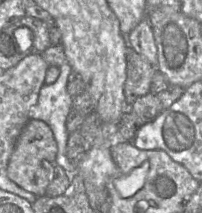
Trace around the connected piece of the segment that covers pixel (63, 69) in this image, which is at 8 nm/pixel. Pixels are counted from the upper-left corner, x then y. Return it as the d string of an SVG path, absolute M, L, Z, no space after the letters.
M65 61L60 67L58 79L41 87L37 103L29 111L30 119L42 120L50 126L57 142L56 163L71 175L76 173L76 165L66 155L70 135L66 128L66 120L73 109L73 97L67 92L68 77L72 70L70 64Z

